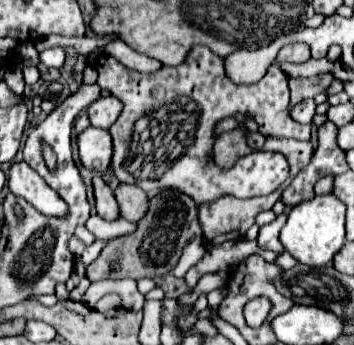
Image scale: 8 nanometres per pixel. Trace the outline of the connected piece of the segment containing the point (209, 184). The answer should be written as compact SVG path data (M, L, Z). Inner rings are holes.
M206 46L194 48L180 66L164 66L154 74L130 70L112 56L100 56L94 66L98 70L98 86L110 90L124 104L120 118L110 128L114 140L112 170L120 182L138 184L144 192L172 188L192 196L198 204L216 200L222 194L254 198L274 192L288 174L236 174L234 168L222 170L216 166L212 152L216 142L214 128L228 116L252 116L258 132L266 138L310 140L310 124L298 124L290 118L288 76L276 64L252 86L236 86L230 82L224 72L224 60L214 56ZM174 116L194 120L174 120Z

